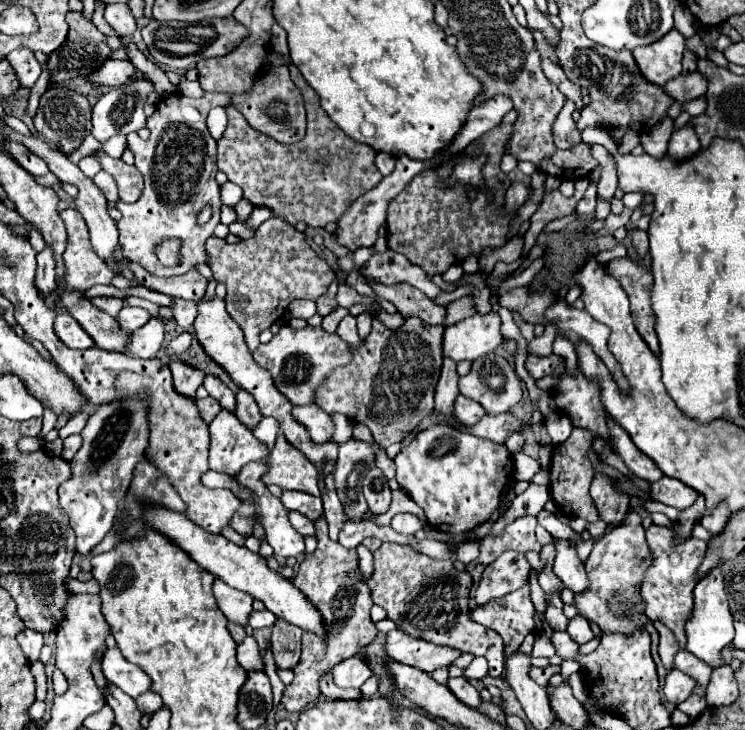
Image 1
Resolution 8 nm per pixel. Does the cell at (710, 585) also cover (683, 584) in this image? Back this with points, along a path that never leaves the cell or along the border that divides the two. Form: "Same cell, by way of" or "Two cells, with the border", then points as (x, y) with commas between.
Two cells, with the border (686, 649), (687, 635), (685, 626), (694, 612), (693, 592), (701, 578)

